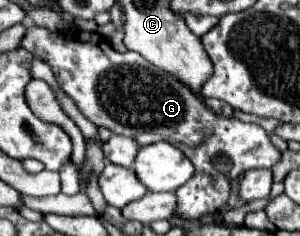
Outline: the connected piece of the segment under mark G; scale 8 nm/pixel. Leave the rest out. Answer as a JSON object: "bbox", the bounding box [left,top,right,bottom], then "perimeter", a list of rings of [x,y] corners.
{"bbox":[21,26,281,220],"perimeter":[[[29,26],[29,34],[25,34],[25,42],[21,44],[21,48],[29,50],[31,54],[39,54],[53,68],[55,78],[65,90],[65,94],[69,94],[77,102],[79,110],[95,126],[105,126],[115,134],[131,136],[139,142],[139,146],[165,140],[177,146],[187,158],[189,148],[193,150],[195,174],[181,188],[175,190],[177,206],[173,214],[181,220],[199,220],[205,214],[217,214],[219,210],[223,210],[223,206],[229,200],[229,188],[227,192],[223,190],[223,178],[233,182],[241,172],[247,172],[251,168],[273,168],[281,160],[281,152],[271,144],[267,132],[261,126],[245,124],[237,118],[217,118],[211,110],[207,110],[201,98],[197,98],[189,88],[173,80],[171,74],[165,74],[163,70],[149,66],[149,62],[145,62],[145,58],[141,58],[139,54],[115,52],[107,42],[107,38],[99,36],[97,32],[81,32],[81,30],[49,32],[45,28]]]}

